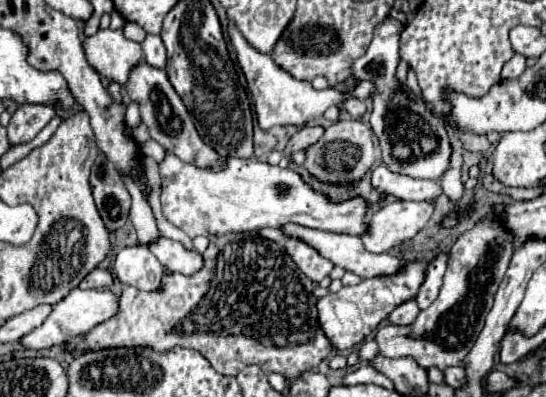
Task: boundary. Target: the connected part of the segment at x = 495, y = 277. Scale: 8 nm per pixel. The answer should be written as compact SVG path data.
M488 217L474 229L462 233L452 247L448 269L444 273L444 283L436 301L420 311L412 325L386 325L376 333L378 351L382 357L414 357L424 369L438 367L446 369L450 365L462 365L462 357L474 345L478 333L482 331L484 319L492 309L494 293L510 265L514 251L514 237L506 233L502 221Z

